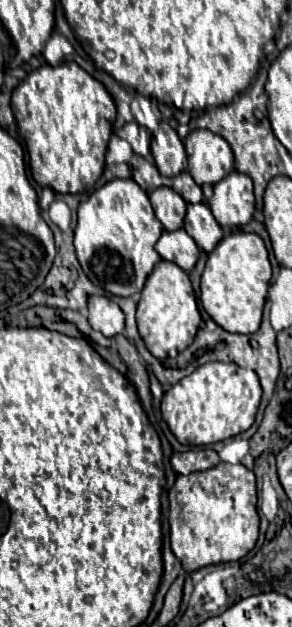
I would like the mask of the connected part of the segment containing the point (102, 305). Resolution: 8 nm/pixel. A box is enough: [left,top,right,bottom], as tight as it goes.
[87,296,125,338]

